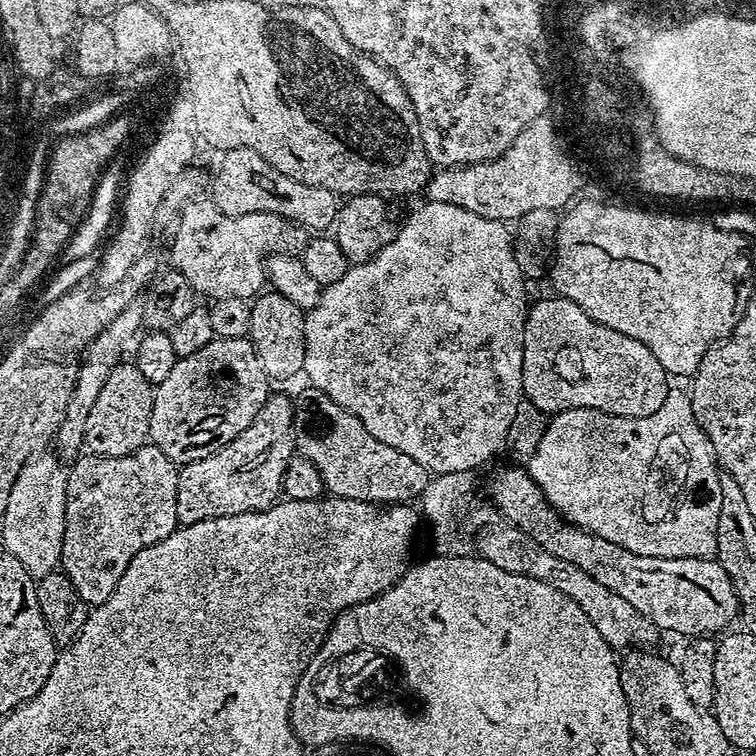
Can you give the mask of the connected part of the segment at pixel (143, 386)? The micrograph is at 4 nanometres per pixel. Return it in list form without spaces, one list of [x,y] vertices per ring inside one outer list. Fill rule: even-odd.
[[[134,362],[116,364],[98,393],[90,415],[86,417],[84,442],[87,451],[97,456],[125,456],[149,443],[153,395],[154,385]]]

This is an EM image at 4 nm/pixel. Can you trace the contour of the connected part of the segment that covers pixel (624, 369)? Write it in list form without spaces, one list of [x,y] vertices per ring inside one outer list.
[[[549,295],[549,300],[540,300],[531,305],[524,320],[524,353],[522,354],[523,399],[529,404],[538,406],[546,414],[565,412],[571,408],[593,408],[615,416],[642,418],[654,414],[658,406],[666,402],[670,387],[668,372],[634,338],[610,330],[610,326],[594,322],[582,306],[570,302],[564,296]]]

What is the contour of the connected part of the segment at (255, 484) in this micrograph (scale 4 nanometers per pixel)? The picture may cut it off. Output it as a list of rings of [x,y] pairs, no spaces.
[[[270,394],[258,418],[226,446],[178,471],[176,518],[181,525],[230,514],[261,512],[281,499],[284,476],[296,452],[293,397]]]

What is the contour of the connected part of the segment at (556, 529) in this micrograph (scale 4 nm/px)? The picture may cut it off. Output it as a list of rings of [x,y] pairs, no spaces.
[[[527,467],[520,468],[496,468],[492,477],[488,480],[488,496],[496,503],[496,508],[505,516],[507,523],[513,528],[520,528],[538,546],[546,546],[550,554],[558,554],[565,562],[574,562],[578,570],[586,570],[590,578],[602,582],[606,590],[614,590],[618,598],[624,598],[638,610],[658,630],[664,628],[668,632],[677,632],[683,638],[708,638],[713,634],[720,634],[729,627],[728,623],[734,621],[740,615],[740,603],[736,597],[734,586],[721,566],[720,561],[715,558],[658,558],[657,556],[639,556],[614,542],[606,542],[606,538],[598,538],[593,532],[583,532],[575,528],[563,519],[559,512],[544,496],[544,491],[534,482]]]

